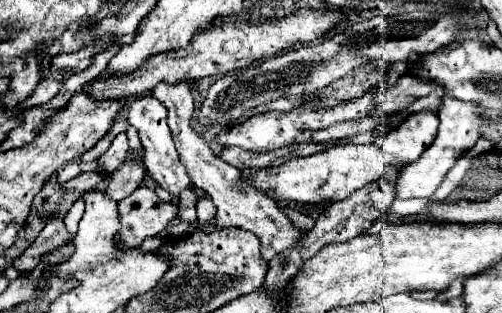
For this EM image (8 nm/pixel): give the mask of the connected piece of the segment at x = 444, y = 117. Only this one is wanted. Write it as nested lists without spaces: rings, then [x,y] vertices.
[[[445,95],[443,97],[443,113],[439,113],[439,119],[441,119],[441,125],[439,125],[439,133],[437,133],[437,139],[433,141],[433,145],[429,149],[425,149],[425,153],[419,157],[419,161],[409,165],[401,173],[401,177],[397,181],[397,197],[399,199],[431,197],[435,193],[435,189],[439,187],[439,183],[443,181],[445,173],[481,137],[479,127],[481,127],[483,121],[481,121],[481,109],[477,109],[477,105],[471,105],[471,103],[465,103],[465,101],[451,101]]]

